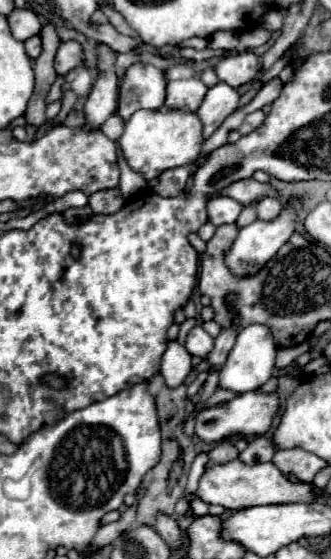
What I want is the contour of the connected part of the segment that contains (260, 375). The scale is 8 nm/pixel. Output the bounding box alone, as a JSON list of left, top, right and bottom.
[219,324,277,394]

